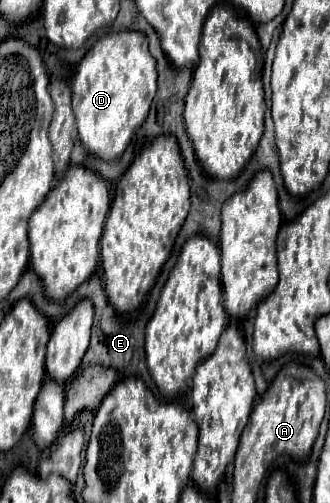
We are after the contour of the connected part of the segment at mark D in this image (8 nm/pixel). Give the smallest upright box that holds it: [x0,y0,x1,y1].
[71,31,157,159]

